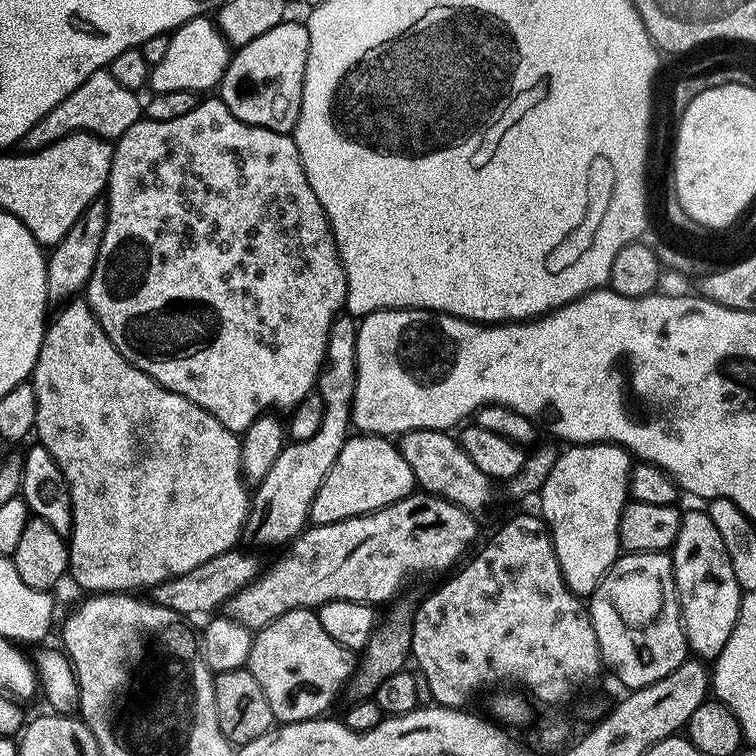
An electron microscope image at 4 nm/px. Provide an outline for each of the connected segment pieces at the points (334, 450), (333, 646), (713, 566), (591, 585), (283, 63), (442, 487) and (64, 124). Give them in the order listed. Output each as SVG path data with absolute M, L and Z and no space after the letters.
M344 314L336 319L330 330L328 353L324 359L324 369L320 371L318 395L325 403L325 416L322 418L321 428L309 441L289 443L281 456L274 462L273 469L266 474L264 480L259 481L257 490L251 497L252 510L248 514L247 539L252 539L260 548L276 548L279 544L291 545L309 527L312 518L314 498L318 498L318 490L326 482L330 470L334 470L334 462L338 462L338 454L346 447L350 439L352 426L352 403L356 397L356 355L358 354L358 334L360 325L351 315Z
M303 608L278 618L269 628L261 628L255 633L247 669L258 678L277 721L291 726L319 720L331 713L328 711L340 695L345 695L358 672L356 660L357 653L342 647L326 634L315 611Z
M707 511L692 512L680 521L680 533L676 547L671 549L672 569L676 571L676 594L680 597L680 615L684 633L688 635L689 649L705 662L715 662L730 642L735 624L739 620L742 593L738 578L734 578L734 566L718 526Z
M591 444L591 445L577 445L569 447L559 458L558 464L554 466L550 478L548 478L545 486L542 489L540 495L540 501L542 501L542 510L540 510L541 517L546 525L548 525L549 532L552 533L552 542L555 546L556 557L559 559L561 568L563 570L564 581L567 586L576 596L581 598L591 597L596 592L596 588L601 581L605 579L609 570L616 564L617 560L622 554L620 546L620 524L621 518L624 515L624 510L627 507L630 500L631 491L631 475L634 467L634 458L631 453L625 451L624 448L620 448L612 444Z
M307 23L278 25L270 34L262 34L258 42L239 49L226 70L218 89L219 99L242 122L271 132L292 134L300 121L304 101L306 66L310 58L310 34Z
M409 432L401 437L398 447L406 462L410 463L410 470L414 470L419 491L429 496L440 496L470 513L481 514L491 506L497 485L489 476L482 474L474 462L470 462L470 454L466 454L452 438L446 432Z
M105 70L94 74L62 106L50 110L30 134L22 142L22 148L25 153L41 152L43 148L54 146L59 140L64 140L67 136L76 136L80 132L85 132L87 136L96 136L100 140L115 142L124 137L126 130L134 126L142 119L141 97L135 92L124 89L118 81L115 80L111 70Z

